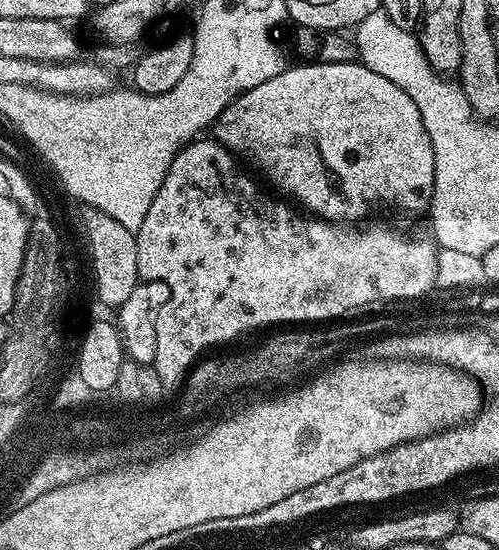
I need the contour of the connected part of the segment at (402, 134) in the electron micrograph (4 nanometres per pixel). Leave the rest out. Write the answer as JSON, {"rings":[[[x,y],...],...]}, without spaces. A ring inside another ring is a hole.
{"rings":[[[314,60],[312,63],[305,63],[309,65],[293,65],[290,64],[286,67],[282,73],[275,75],[271,79],[267,79],[267,83],[259,83],[259,87],[251,87],[247,92],[241,93],[238,97],[232,101],[226,109],[221,112],[220,117],[215,122],[216,140],[220,141],[222,145],[233,152],[242,162],[254,165],[271,184],[272,188],[276,190],[278,194],[284,195],[286,198],[292,199],[302,210],[308,211],[312,216],[322,221],[336,221],[338,223],[361,223],[366,220],[365,217],[368,213],[377,213],[380,209],[394,209],[397,213],[406,213],[409,217],[417,217],[420,215],[428,214],[429,204],[433,198],[433,188],[435,187],[435,155],[433,154],[433,148],[431,147],[431,139],[427,135],[427,127],[423,127],[423,115],[419,115],[419,107],[415,107],[415,103],[411,103],[411,95],[407,95],[407,91],[403,91],[399,87],[395,87],[395,83],[390,83],[388,79],[383,79],[383,75],[375,75],[375,71],[371,71],[367,66],[358,63],[357,61],[344,61],[343,63],[331,63],[330,61],[318,61]]]}

